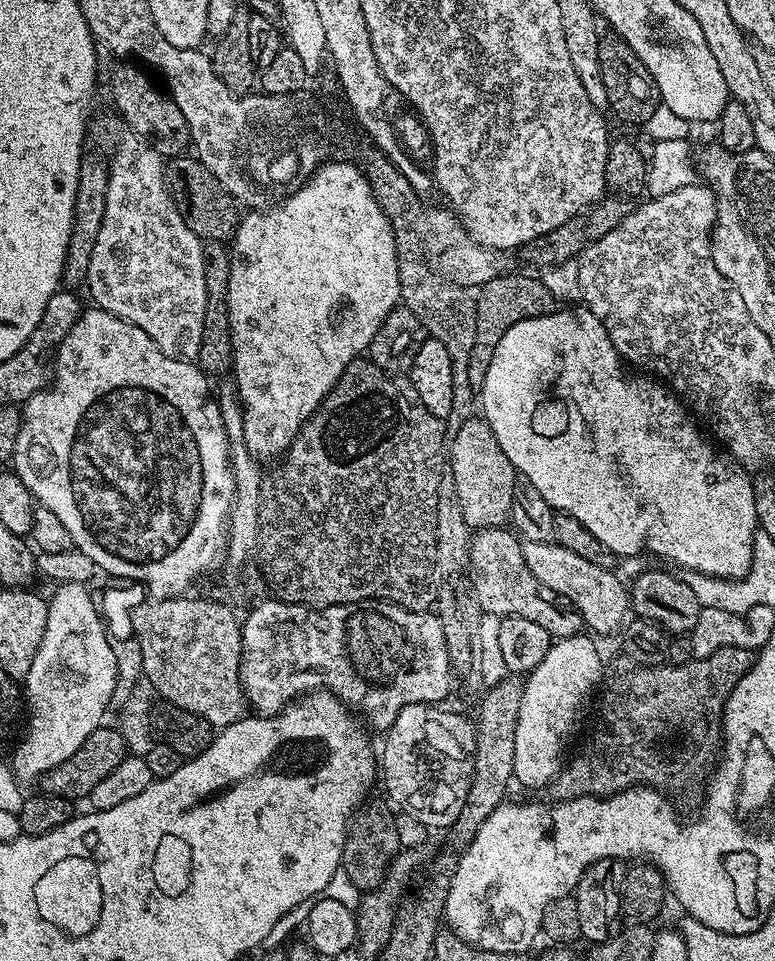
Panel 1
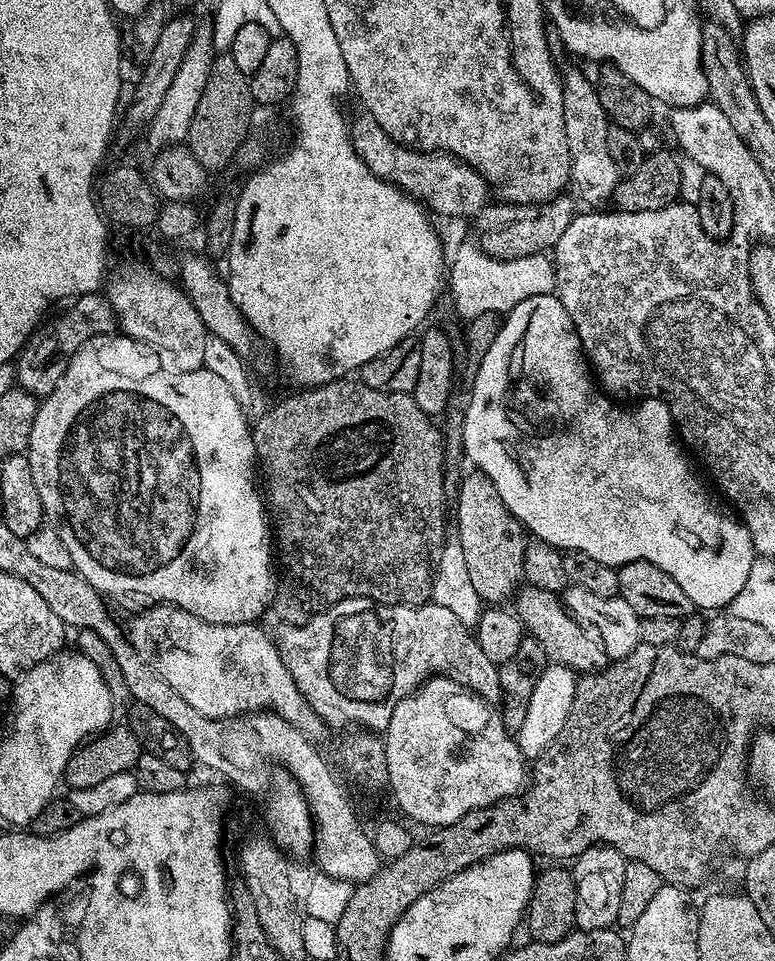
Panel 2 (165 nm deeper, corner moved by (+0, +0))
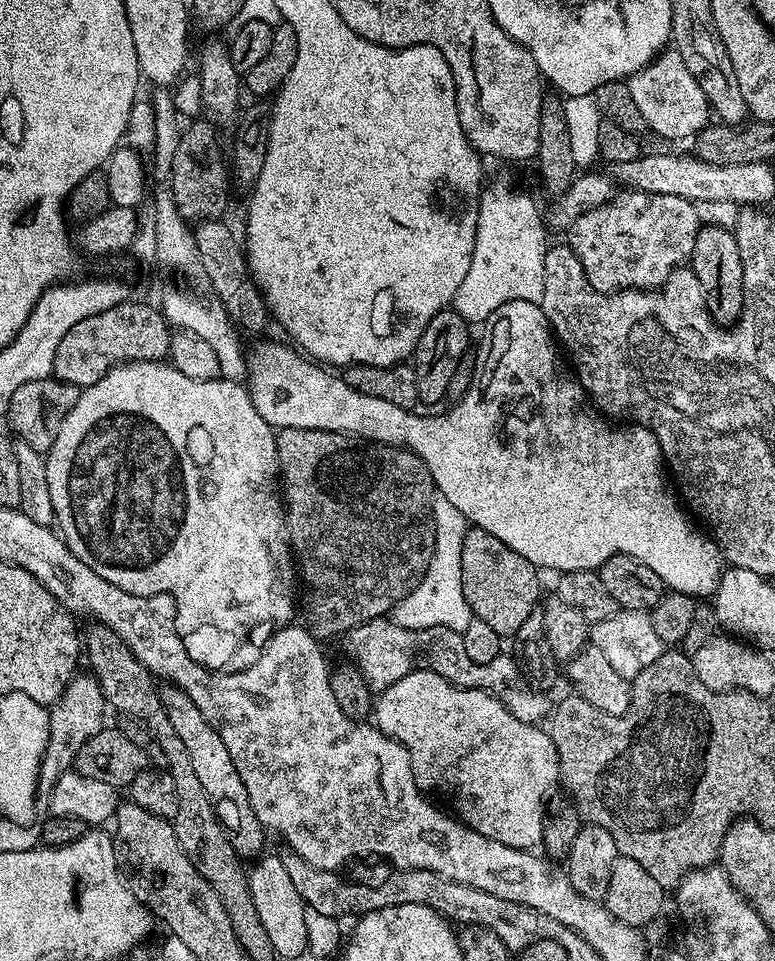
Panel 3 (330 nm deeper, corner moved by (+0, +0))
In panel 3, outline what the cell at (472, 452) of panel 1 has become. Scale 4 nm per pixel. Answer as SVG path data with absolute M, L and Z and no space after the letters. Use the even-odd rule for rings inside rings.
M469 527L462 542L462 590L466 594L466 602L473 617L488 623L502 638L515 637L518 626L522 626L522 622L526 622L526 618L530 618L530 614L537 611L542 600L539 575L541 573L536 565L522 558L522 554L514 554L514 550L506 546L506 542L498 542L498 538L494 538L494 534L486 534L486 530Z

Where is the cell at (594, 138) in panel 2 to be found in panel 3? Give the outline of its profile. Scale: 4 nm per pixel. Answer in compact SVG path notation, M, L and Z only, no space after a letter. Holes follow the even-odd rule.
M633 190L613 195L607 204L584 212L567 229L567 247L582 262L582 270L596 292L611 294L625 288L659 289L668 276L689 259L694 238L702 227L697 205L670 194Z

